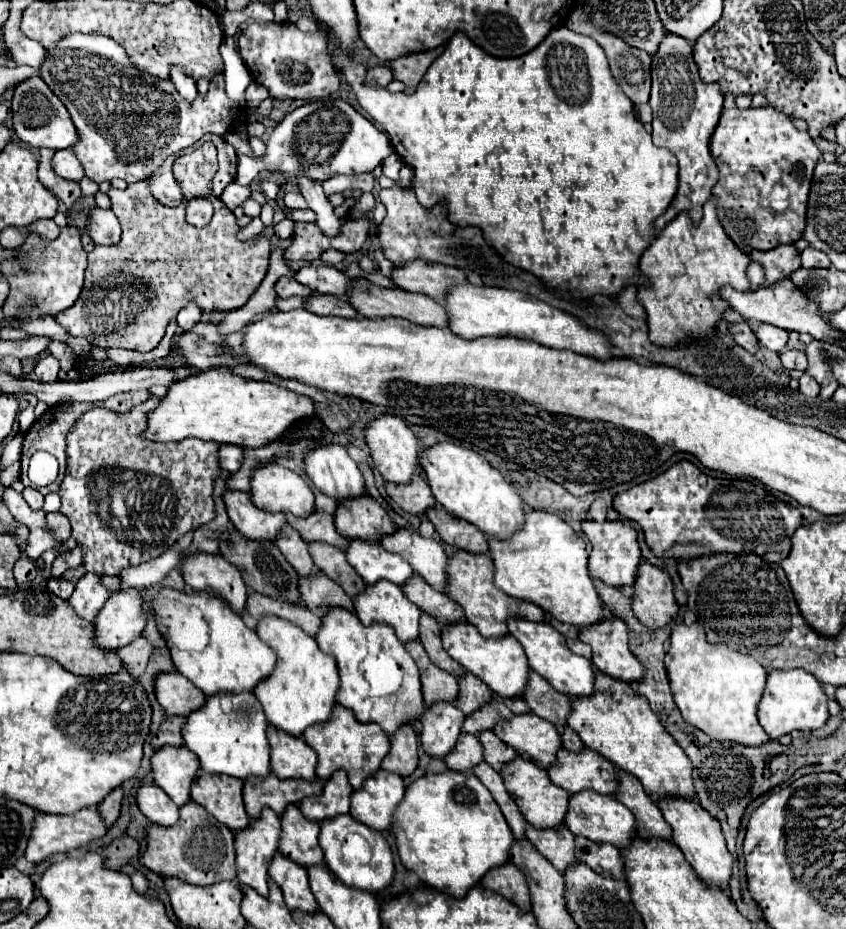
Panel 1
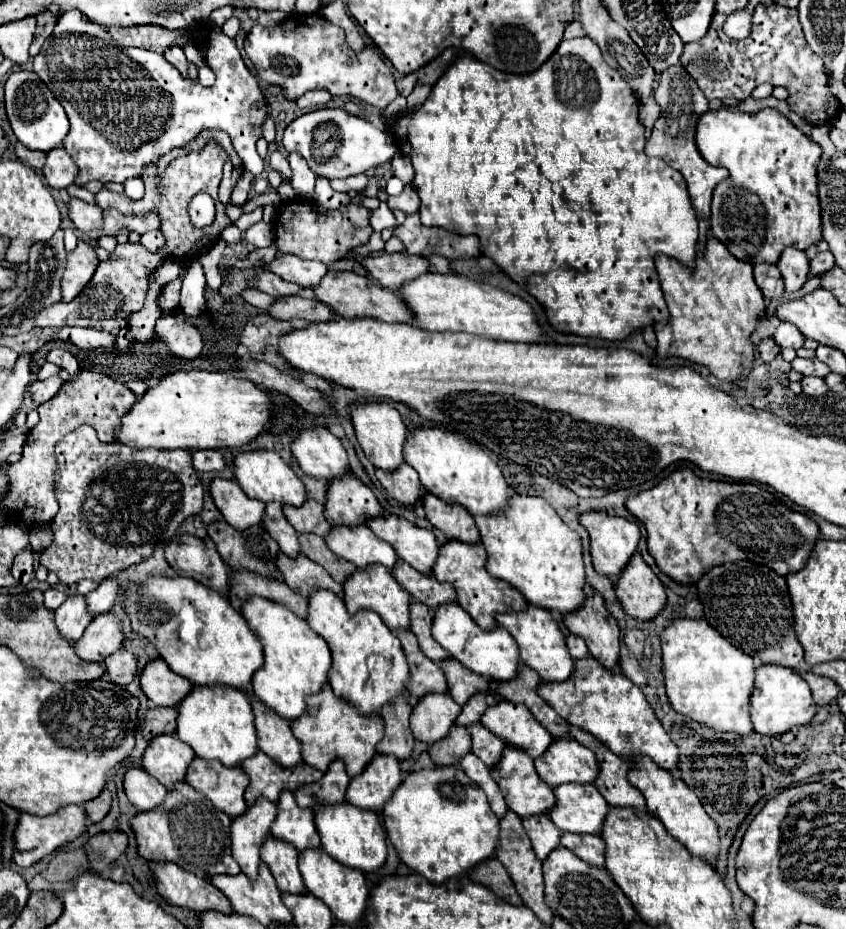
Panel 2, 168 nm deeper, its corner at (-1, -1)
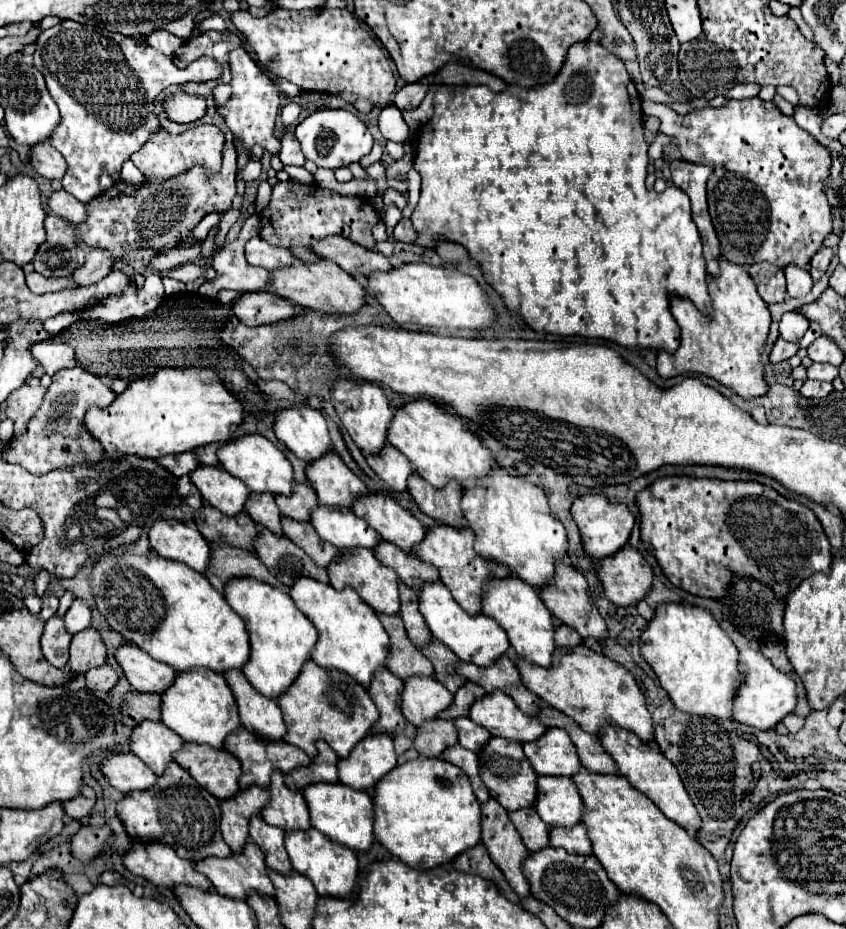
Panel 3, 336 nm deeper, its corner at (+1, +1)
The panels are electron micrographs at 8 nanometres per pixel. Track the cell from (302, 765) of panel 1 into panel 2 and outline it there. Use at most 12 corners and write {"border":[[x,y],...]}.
{"border":[[259,699],[259,749],[281,767],[303,763],[289,723]]}

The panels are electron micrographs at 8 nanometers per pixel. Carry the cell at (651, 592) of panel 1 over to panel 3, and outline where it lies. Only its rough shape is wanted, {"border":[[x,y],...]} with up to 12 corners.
{"border":[[629,543],[593,563],[605,597],[635,605],[653,569]]}

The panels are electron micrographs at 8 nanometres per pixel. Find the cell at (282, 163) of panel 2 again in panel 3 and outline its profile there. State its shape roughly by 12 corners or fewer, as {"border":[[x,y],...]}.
{"border":[[285,166],[291,180],[314,184],[314,176],[304,167]]}

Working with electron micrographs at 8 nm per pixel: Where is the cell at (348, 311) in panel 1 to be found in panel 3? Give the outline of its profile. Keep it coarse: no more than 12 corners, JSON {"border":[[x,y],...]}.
{"border":[[243,293],[233,313],[249,327],[293,317],[287,299]]}

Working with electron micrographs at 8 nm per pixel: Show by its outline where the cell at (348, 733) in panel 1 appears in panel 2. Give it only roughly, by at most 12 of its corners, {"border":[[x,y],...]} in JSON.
{"border":[[329,685],[291,723],[303,761],[325,773],[341,759],[359,777],[383,739]]}

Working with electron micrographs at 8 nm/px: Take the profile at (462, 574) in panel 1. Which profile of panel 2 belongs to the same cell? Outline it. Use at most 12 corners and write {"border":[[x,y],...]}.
{"border":[[453,539],[433,567],[481,629],[529,603],[485,569],[483,545]]}

